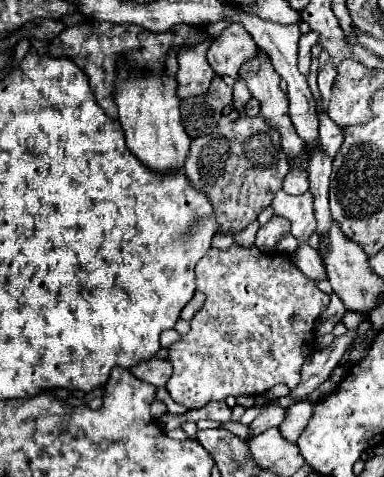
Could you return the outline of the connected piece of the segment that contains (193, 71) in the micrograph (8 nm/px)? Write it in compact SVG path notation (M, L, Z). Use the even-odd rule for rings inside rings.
M211 39L191 45L187 49L181 49L177 59L179 59L179 71L175 75L179 83L177 95L181 99L191 97L191 95L203 95L209 89L209 83L213 79L213 69L205 59L205 53L211 45Z

